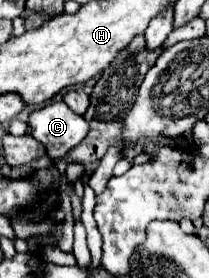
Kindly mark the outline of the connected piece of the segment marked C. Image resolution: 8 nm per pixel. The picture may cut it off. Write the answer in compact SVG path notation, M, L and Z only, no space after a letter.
M52 102L52 104L46 104L44 108L38 108L38 110L34 110L32 114L30 114L30 120L28 120L28 124L30 124L30 134L38 140L38 142L42 142L44 146L46 146L46 154L56 162L56 168L60 170L60 174L62 174L62 180L60 180L60 190L64 190L64 192L68 192L70 196L72 196L72 208L74 208L74 216L80 220L80 216L82 216L82 206L80 206L80 200L76 198L76 194L74 194L74 190L70 188L70 186L66 186L66 178L64 178L64 170L66 170L66 162L64 162L64 154L68 152L68 150L72 150L72 146L76 146L80 140L84 140L84 134L88 132L88 122L84 120L84 116L80 116L80 114L74 114L64 102Z

